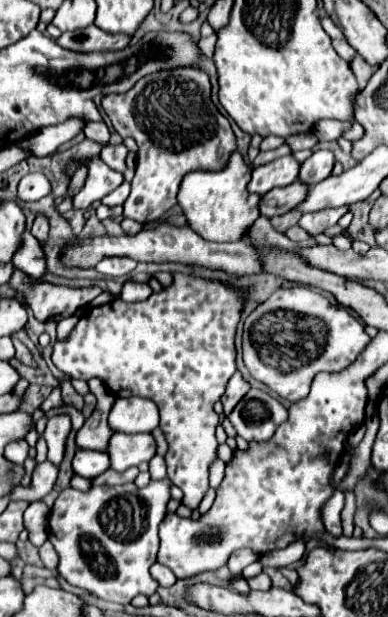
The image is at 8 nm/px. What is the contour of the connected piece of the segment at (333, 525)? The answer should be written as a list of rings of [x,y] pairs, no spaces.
[[[336,493],[330,497],[330,501],[326,503],[322,517],[324,517],[324,527],[332,537],[340,537],[342,535],[342,521],[340,521],[340,511],[344,507],[344,495]]]

